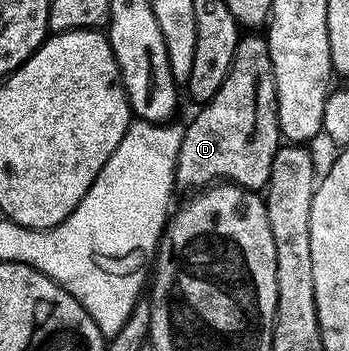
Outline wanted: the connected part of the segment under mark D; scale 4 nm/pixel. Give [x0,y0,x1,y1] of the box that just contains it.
[176,34,283,190]

